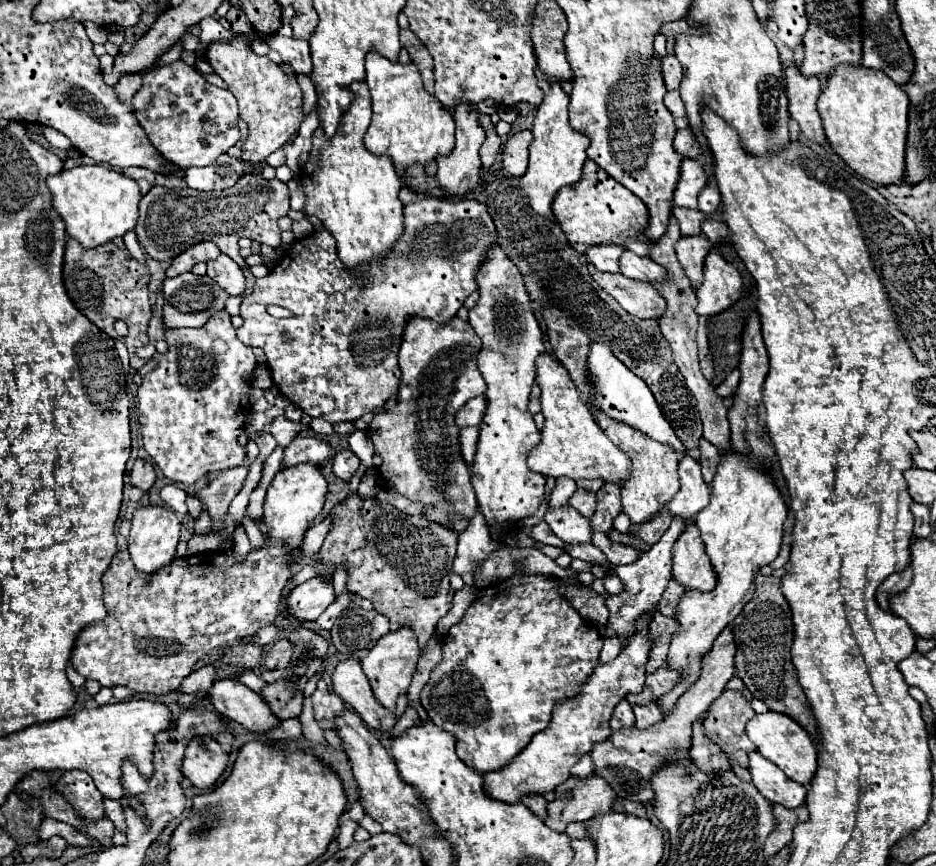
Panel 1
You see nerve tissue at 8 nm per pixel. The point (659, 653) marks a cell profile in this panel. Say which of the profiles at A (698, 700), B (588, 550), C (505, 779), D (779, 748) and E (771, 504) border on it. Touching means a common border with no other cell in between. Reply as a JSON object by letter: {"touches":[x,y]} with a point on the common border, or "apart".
{"A":"apart","B":"apart","C":{"touches":[650,646]},"D":"apart","E":{"touches":[672,639]}}

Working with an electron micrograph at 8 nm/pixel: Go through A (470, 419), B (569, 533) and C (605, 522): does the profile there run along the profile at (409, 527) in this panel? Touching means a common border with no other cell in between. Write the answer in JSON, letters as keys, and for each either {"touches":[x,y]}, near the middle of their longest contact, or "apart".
{"A":"apart","B":"apart","C":"apart"}

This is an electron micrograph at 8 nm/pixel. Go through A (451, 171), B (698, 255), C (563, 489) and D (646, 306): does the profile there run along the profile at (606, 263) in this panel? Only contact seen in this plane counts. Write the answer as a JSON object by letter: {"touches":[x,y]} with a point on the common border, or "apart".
{"A":"apart","B":"apart","C":"apart","D":{"touches":[602,271]}}

